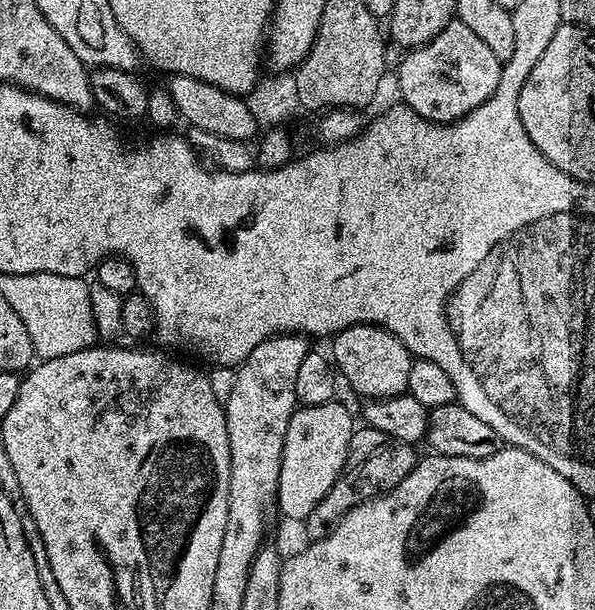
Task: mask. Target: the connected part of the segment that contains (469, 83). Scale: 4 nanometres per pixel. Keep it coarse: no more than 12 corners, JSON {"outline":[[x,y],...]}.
{"outline":[[457,18],[409,49],[401,103],[434,124],[494,93],[503,61]]}

